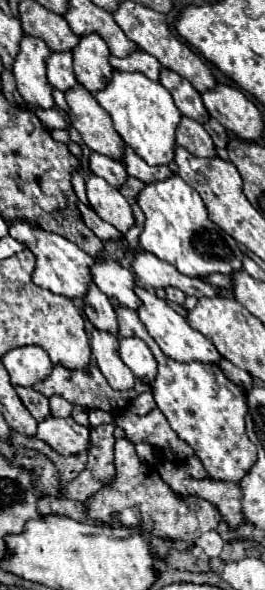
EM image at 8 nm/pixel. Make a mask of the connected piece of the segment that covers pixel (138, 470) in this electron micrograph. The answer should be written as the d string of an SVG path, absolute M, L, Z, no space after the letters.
M117 439L115 443L115 469L117 481L87 501L87 509L93 519L109 525L139 527L141 531L169 537L173 541L185 541L189 545L199 539L199 533L211 531L219 525L221 513L213 503L199 497L177 495L155 469L137 459L133 443L127 439Z

